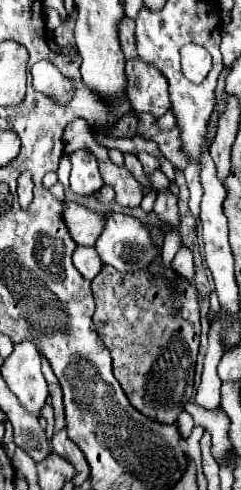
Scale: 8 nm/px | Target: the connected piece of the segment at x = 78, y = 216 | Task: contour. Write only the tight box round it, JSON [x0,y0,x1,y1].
[65,202,105,246]

